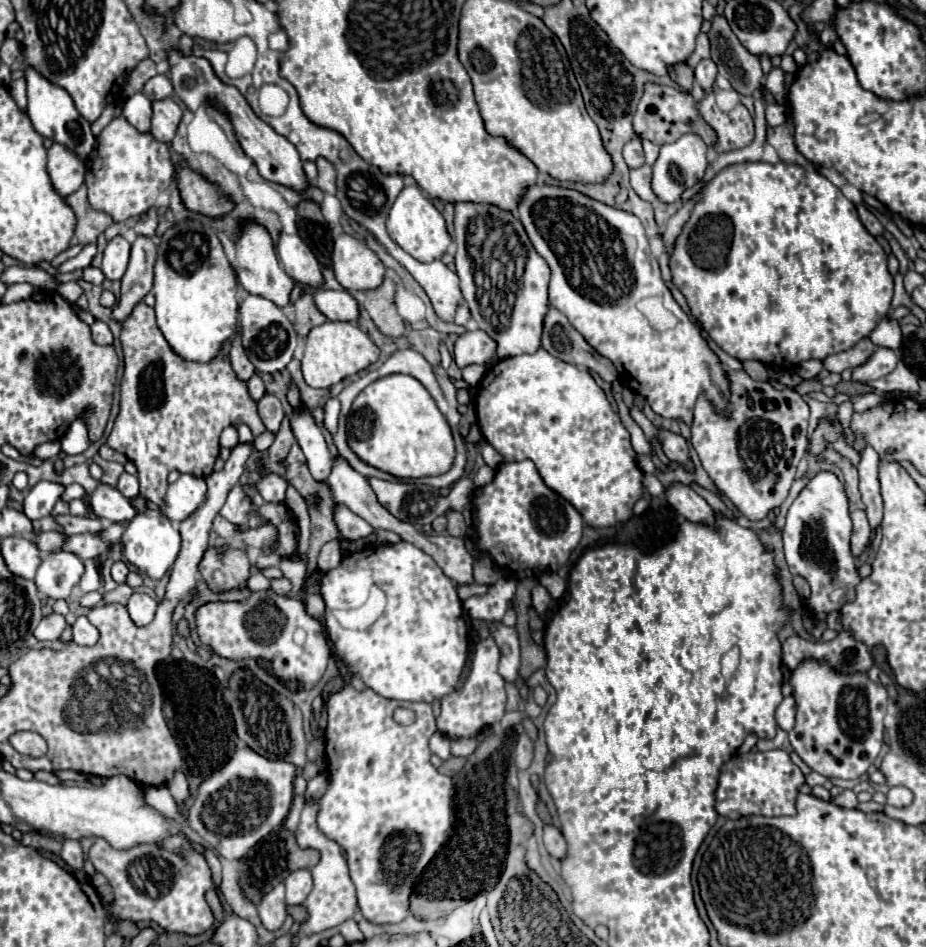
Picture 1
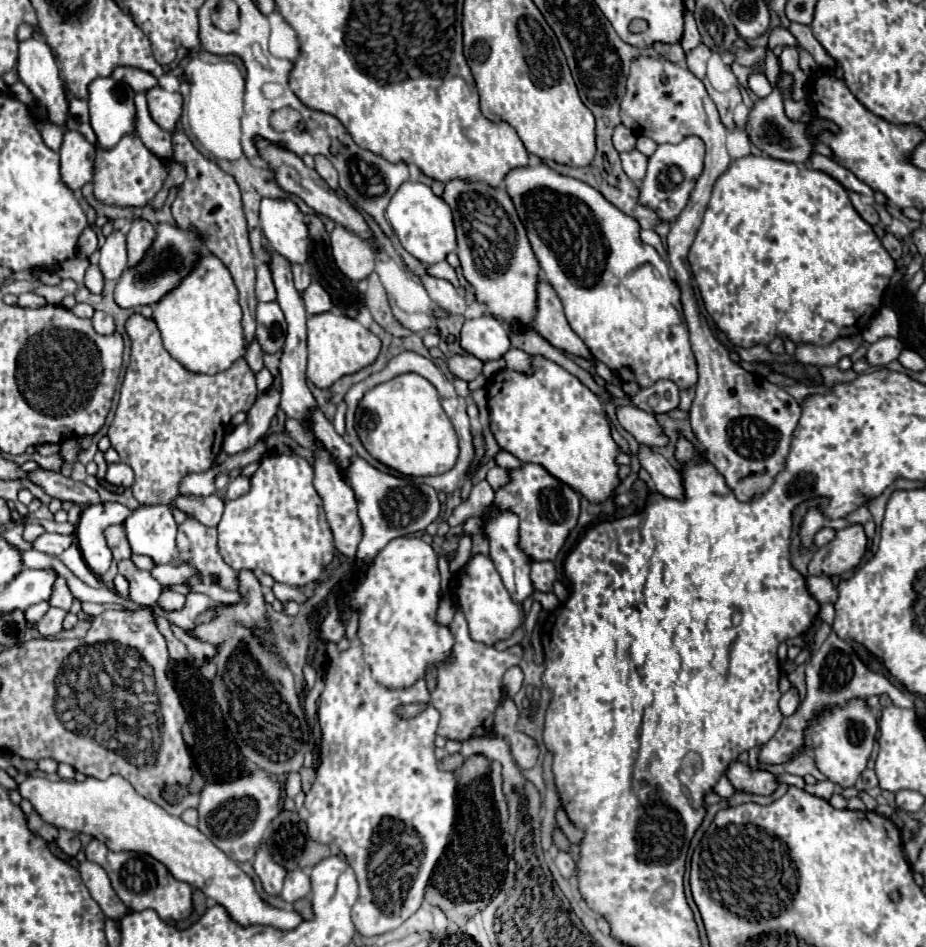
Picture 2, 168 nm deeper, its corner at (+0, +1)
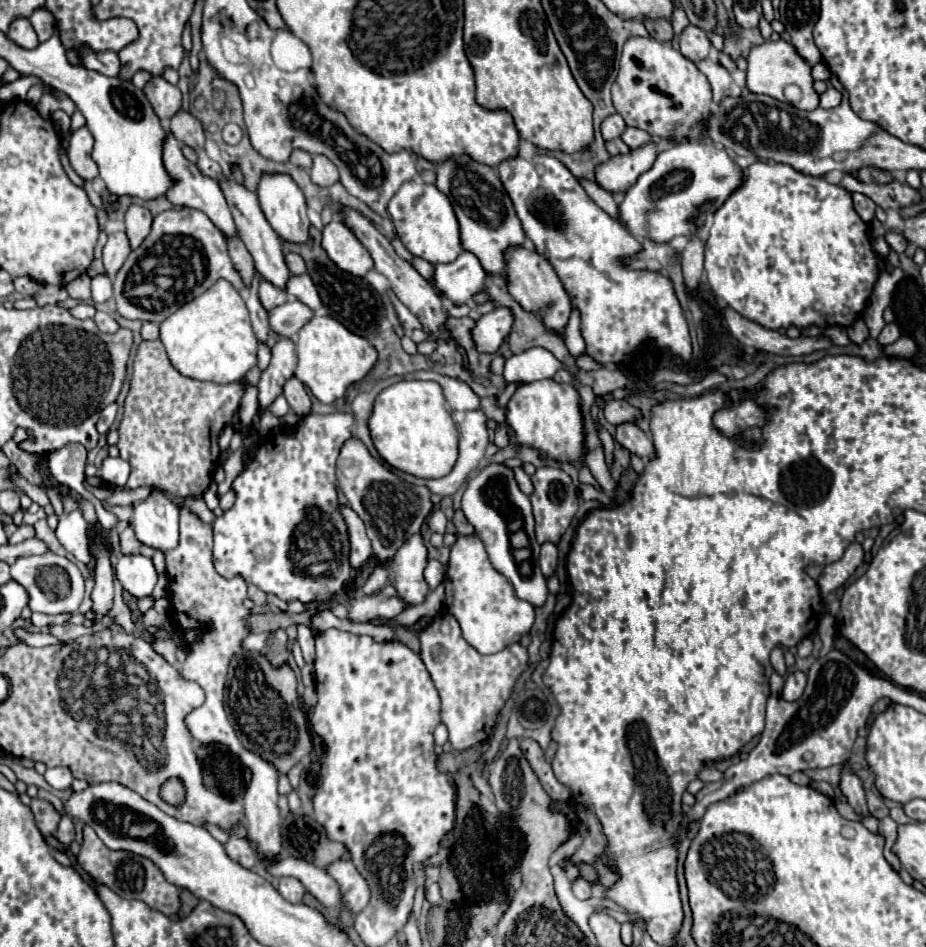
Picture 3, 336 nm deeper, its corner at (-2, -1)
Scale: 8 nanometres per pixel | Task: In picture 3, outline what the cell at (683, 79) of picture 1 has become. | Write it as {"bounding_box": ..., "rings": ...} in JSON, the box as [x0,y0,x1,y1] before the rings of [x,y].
{"bounding_box":[646,19,672,41],"rings":[[[648,19],[646,29],[652,37],[656,37],[658,41],[670,41],[672,39],[672,25],[666,19]]]}

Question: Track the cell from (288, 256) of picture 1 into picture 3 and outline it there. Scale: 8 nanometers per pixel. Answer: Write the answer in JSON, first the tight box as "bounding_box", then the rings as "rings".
{"bounding_box":[256,173,308,243],"rings":[[[264,173],[260,183],[258,183],[258,191],[256,191],[258,199],[260,199],[260,207],[268,219],[268,223],[272,225],[272,229],[278,233],[280,239],[286,241],[294,241],[294,243],[304,243],[308,239],[308,215],[306,215],[306,199],[302,189],[296,185],[296,181],[286,175],[286,173]]]}

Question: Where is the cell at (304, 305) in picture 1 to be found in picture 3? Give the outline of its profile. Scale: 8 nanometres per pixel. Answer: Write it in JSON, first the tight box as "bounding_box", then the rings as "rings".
{"bounding_box":[286,253,306,273],"rings":[[[286,253],[286,267],[290,273],[304,273],[306,271],[306,265],[304,265],[304,259],[298,255],[298,253]]]}

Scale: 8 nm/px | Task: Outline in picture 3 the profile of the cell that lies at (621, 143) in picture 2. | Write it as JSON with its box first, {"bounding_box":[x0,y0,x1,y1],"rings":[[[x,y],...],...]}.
{"bounding_box":[600,113,626,141],"rings":[[[618,113],[608,115],[608,117],[602,121],[602,127],[600,127],[602,137],[604,137],[606,141],[620,137],[620,133],[624,131],[624,125],[626,125],[626,123],[624,123],[624,119],[622,119]]]}

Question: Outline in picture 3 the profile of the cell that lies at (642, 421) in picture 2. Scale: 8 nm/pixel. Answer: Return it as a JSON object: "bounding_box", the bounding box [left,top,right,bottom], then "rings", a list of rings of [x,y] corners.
{"bounding_box":[604,397,640,425],"rings":[[[612,397],[604,399],[604,417],[612,425],[620,425],[620,421],[636,421],[640,411],[626,401],[616,401]]]}

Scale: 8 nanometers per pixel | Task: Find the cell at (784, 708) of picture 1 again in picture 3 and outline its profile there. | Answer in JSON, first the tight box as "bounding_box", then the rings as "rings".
{"bounding_box":[782,671,806,701],"rings":[[[794,671],[786,677],[786,683],[784,683],[784,691],[782,691],[782,697],[786,701],[796,701],[800,699],[800,695],[804,693],[804,687],[806,687],[806,675],[802,671]]]}

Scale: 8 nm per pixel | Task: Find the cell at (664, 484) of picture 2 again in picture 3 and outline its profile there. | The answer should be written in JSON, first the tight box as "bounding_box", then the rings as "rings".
{"bounding_box":[616,421,654,459],"rings":[[[632,421],[616,425],[616,441],[620,445],[624,445],[630,453],[636,453],[636,455],[646,457],[646,459],[654,457],[652,439],[646,433],[642,433],[642,429]]]}

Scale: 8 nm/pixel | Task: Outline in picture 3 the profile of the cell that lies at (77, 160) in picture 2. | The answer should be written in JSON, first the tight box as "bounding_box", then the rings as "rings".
{"bounding_box":[68,127,98,179],"rings":[[[88,127],[78,129],[72,139],[70,139],[70,149],[68,149],[68,159],[70,165],[74,167],[74,171],[82,177],[82,179],[94,179],[98,175],[96,163],[92,161],[90,153],[92,153],[92,133],[88,131]]]}

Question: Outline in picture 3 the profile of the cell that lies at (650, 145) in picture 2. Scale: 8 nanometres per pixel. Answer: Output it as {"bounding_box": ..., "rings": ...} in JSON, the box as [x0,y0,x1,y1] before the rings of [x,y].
{"bounding_box":[620,127,652,149],"rings":[[[626,127],[620,139],[622,139],[630,149],[636,149],[636,147],[644,145],[644,141],[652,141],[652,137],[650,137],[646,131],[636,129],[636,127]]]}

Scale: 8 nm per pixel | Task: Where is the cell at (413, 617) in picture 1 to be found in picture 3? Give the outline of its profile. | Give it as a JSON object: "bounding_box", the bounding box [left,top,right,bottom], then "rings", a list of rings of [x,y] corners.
{"bounding_box":[390,535,428,605],"rings":[[[412,535],[394,555],[390,565],[390,579],[396,585],[398,595],[408,601],[408,605],[418,605],[428,595],[428,585],[424,581],[424,567],[428,553],[422,535]]]}

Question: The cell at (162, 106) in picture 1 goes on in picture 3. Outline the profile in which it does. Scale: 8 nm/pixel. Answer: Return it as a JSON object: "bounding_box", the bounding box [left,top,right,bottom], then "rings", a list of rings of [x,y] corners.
{"bounding_box":[144,77,182,121],"rings":[[[152,77],[144,85],[144,93],[152,107],[156,109],[156,115],[162,121],[168,121],[174,117],[176,111],[182,107],[182,93],[176,85],[170,85],[164,77]]]}

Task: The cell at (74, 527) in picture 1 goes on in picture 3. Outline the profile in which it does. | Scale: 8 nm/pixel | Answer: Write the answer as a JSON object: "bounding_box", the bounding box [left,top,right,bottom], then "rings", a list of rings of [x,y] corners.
{"bounding_box":[120,525,156,557],"rings":[[[128,525],[120,531],[120,547],[122,547],[122,553],[144,553],[146,557],[152,557],[156,553],[156,549],[140,543],[134,535],[134,529]]]}

